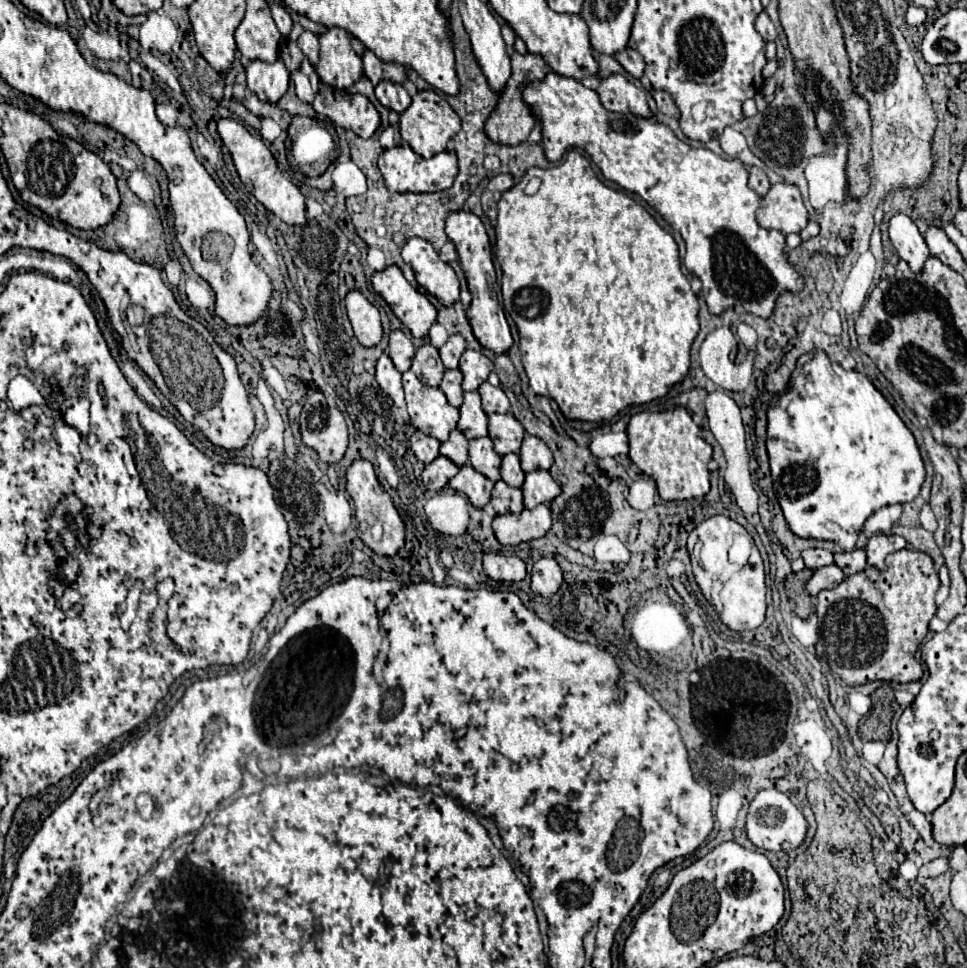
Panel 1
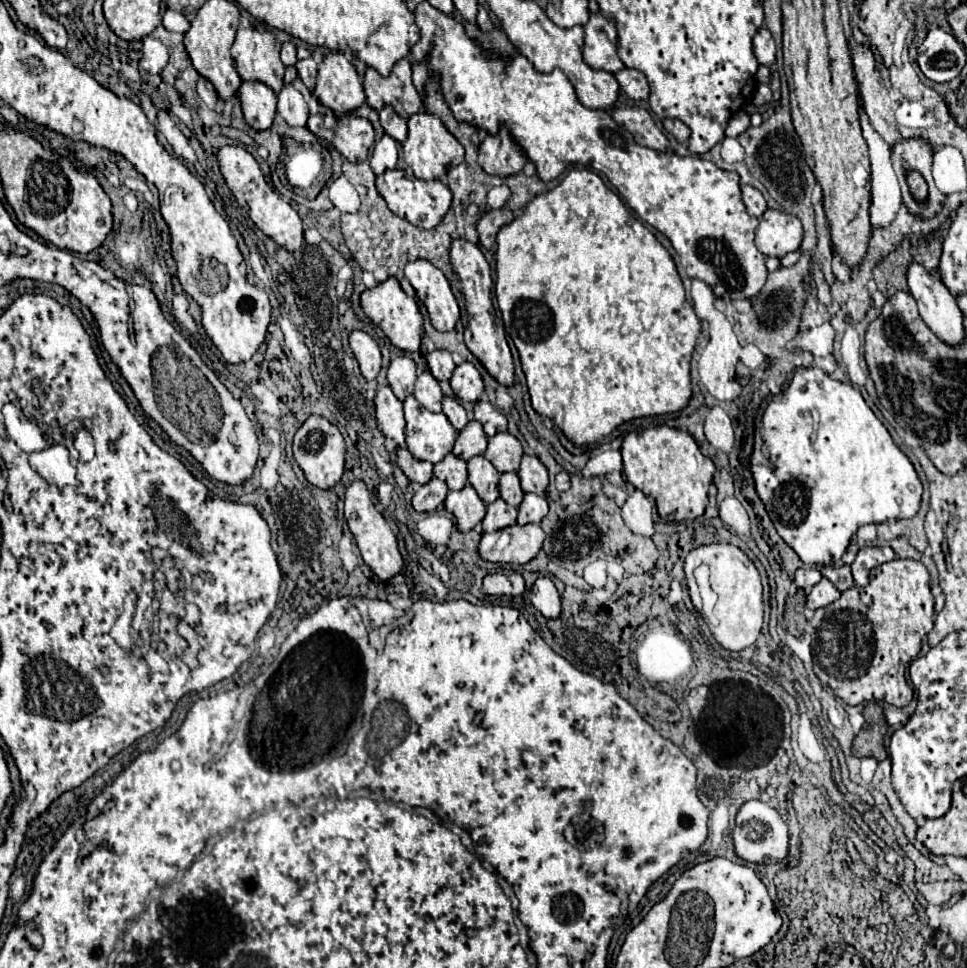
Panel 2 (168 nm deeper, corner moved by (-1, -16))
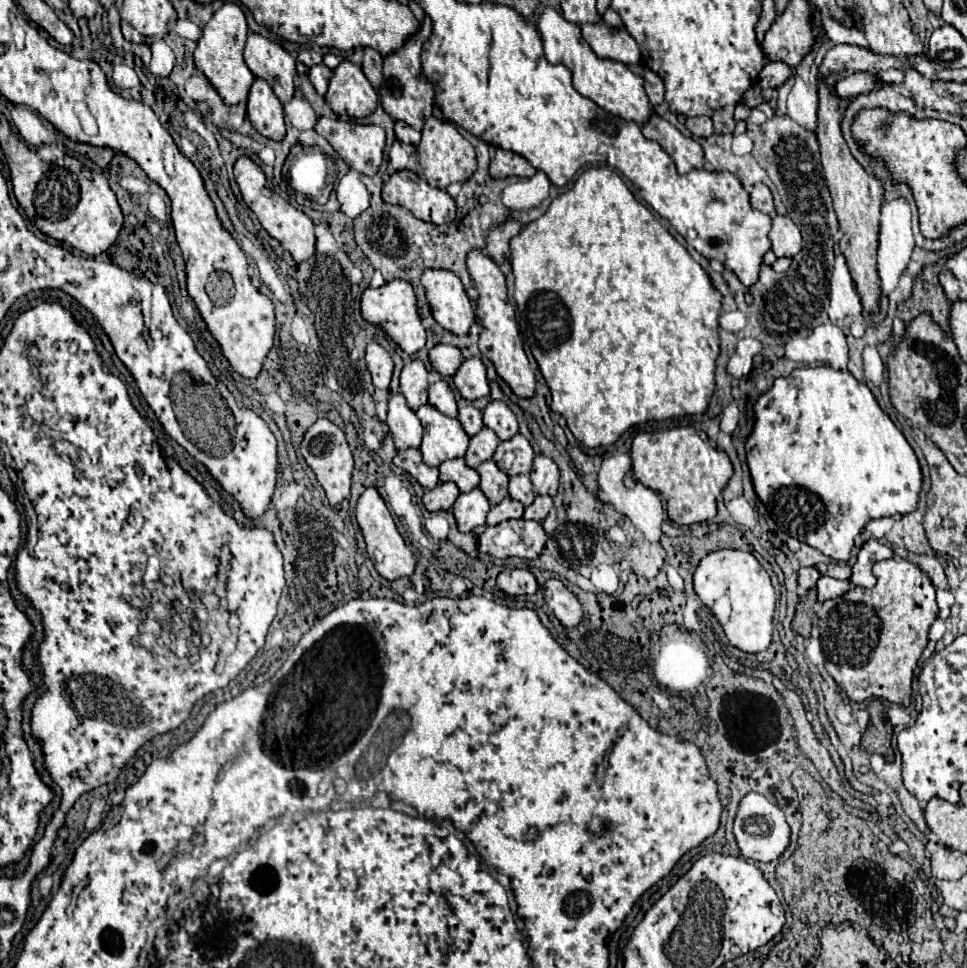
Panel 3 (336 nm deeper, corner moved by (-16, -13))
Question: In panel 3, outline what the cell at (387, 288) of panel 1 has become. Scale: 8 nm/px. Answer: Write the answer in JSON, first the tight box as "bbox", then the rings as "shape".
{"bbox":[360,281,426,355],"shape":[[[390,281],[378,289],[368,287],[362,293],[360,313],[362,313],[364,321],[378,325],[408,355],[420,351],[426,343],[426,331],[420,323],[420,315],[418,315],[418,307],[416,307],[416,295],[412,291],[412,285],[408,285],[408,281]]]}

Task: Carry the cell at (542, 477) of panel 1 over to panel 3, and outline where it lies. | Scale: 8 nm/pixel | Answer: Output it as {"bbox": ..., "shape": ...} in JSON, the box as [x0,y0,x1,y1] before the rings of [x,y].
{"bbox":[522,497,552,523],"shape":[[[536,497],[534,503],[530,507],[524,509],[524,517],[522,519],[532,519],[532,521],[538,521],[542,523],[544,517],[550,513],[552,509],[552,497]]]}

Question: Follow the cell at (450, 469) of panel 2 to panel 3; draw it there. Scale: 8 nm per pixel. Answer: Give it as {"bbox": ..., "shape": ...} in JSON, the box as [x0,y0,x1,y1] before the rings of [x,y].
{"bbox":[438,457,480,493],"shape":[[[462,457],[444,461],[438,467],[438,471],[440,471],[440,481],[442,483],[446,483],[446,481],[456,483],[460,493],[470,493],[474,487],[478,487],[478,481],[480,481],[478,473],[474,469],[470,469]]]}

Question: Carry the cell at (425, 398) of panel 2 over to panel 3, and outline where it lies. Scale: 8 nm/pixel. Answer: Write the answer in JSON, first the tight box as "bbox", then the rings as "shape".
{"bbox":[428,381,458,417],"shape":[[[436,381],[434,385],[430,385],[428,389],[428,403],[434,405],[440,413],[448,415],[448,417],[456,417],[458,409],[456,409],[456,399],[452,389],[448,387],[446,381]]]}

